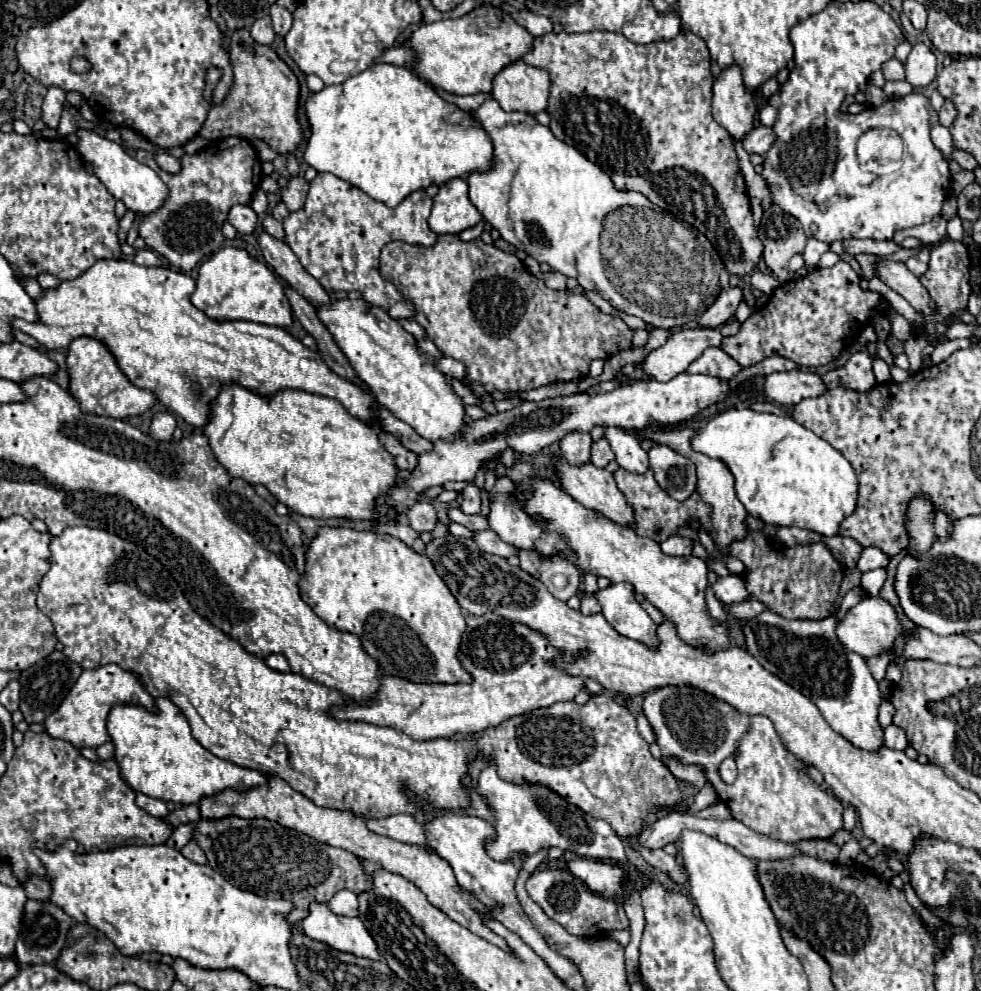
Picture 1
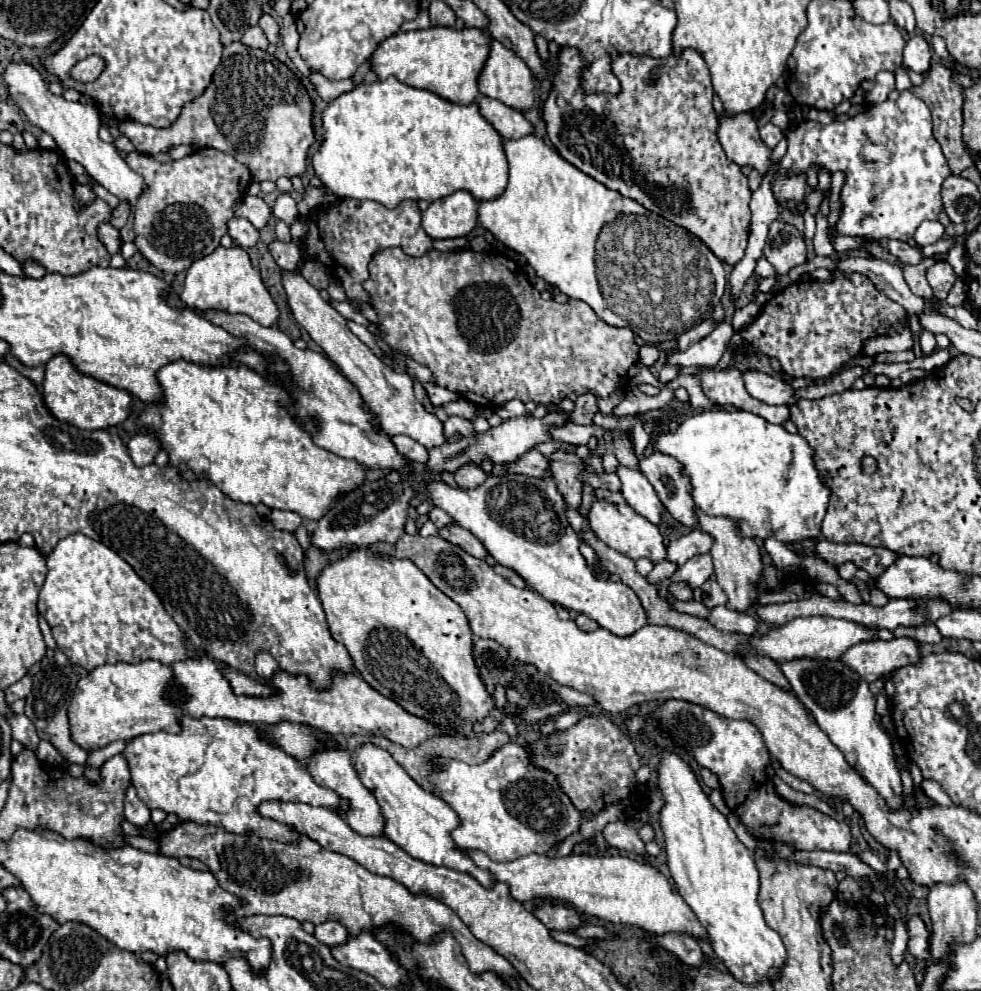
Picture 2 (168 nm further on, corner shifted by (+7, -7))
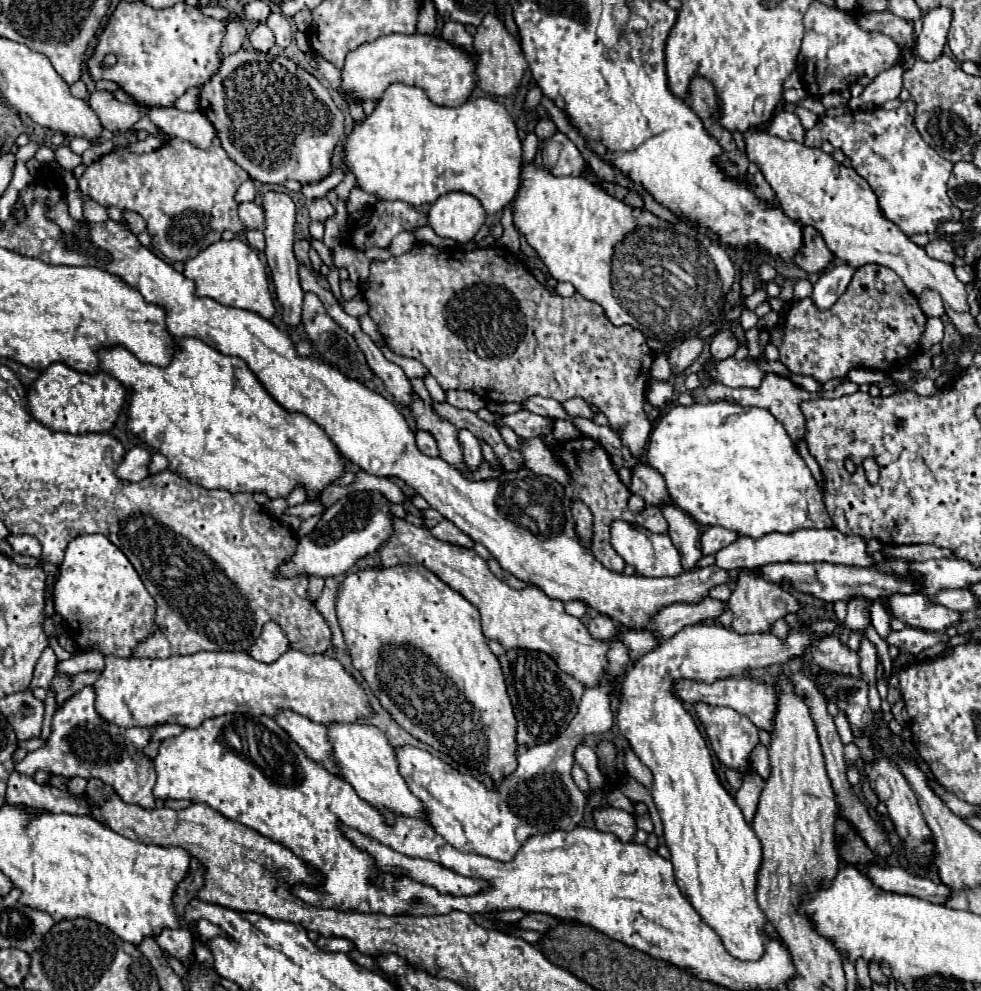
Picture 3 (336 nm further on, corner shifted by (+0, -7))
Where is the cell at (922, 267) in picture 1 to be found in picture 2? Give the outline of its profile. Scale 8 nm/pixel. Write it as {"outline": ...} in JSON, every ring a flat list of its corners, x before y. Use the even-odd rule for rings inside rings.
{"outline":[[923,259,921,263,917,265,903,265,903,277,909,285,909,289,919,295,919,297,933,297,931,289,929,289,929,283,925,279,925,271,935,263,935,259]]}

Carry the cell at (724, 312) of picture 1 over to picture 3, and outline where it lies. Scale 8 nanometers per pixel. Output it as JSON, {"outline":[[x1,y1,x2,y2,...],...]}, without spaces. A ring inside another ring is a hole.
{"outline":[[686,339,676,349,672,349,668,355,668,363,672,367,672,373,676,373,676,375,684,373,686,367,690,367,690,363,702,353,702,347,704,347,702,339]]}

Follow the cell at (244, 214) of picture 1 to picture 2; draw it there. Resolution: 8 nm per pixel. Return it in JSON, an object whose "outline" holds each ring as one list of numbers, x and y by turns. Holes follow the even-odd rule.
{"outline":[[233,217,227,221,227,233,233,237,233,241,243,247,243,249,249,249,249,247,255,247,255,243,259,241,259,231,243,217]]}

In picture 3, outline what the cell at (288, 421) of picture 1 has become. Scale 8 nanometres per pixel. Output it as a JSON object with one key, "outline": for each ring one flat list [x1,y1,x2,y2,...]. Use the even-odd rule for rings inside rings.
{"outline":[[182,337,182,339,174,339,174,355,172,355,172,361,168,367,154,367,154,365,146,365,146,363,140,363,128,349,116,345,116,347,110,347,110,349,100,349,98,351,98,359,100,359,100,367,112,375,114,379,118,379,122,383,122,387,126,389,132,389,128,391,130,393,130,403,128,403,128,429,144,443,148,445,152,451,158,451,162,455,168,457,170,461,170,471,188,479,190,483,196,483,204,489,226,489,230,493,240,493,240,491,246,491,246,493,254,493,254,491,260,491,264,495,268,495,270,499,278,499,278,497,288,497,288,493,296,487,296,485,304,485,306,487,306,493,308,497,316,497,326,485,330,485,334,479,338,479,342,473,344,473,344,461,340,459,340,453,338,449,334,447,334,443,328,439,328,435,324,433,322,427,318,427,312,419,308,419,306,415,302,413,290,413,286,411,266,389,264,385,260,383,260,379,250,371,250,367,240,359,240,357,228,357,228,355,222,355,220,351,216,351,214,347,206,345,204,341,200,339,194,339,194,337]]}

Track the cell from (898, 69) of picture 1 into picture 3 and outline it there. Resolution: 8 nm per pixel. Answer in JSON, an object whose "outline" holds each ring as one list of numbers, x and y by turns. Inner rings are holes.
{"outline":[[894,65,888,71,882,71,878,77,872,79,870,85,864,87,860,95,862,109,878,109,890,99,896,99,902,91,902,65]]}

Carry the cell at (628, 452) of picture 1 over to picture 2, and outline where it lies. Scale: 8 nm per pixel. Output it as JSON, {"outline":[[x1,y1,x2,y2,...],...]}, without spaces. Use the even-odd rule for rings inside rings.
{"outline":[[625,465,617,467,617,477,621,479,621,493,625,501,647,521,659,525,663,521,663,505,655,493,655,489,649,485,647,477,639,469,629,469]]}

